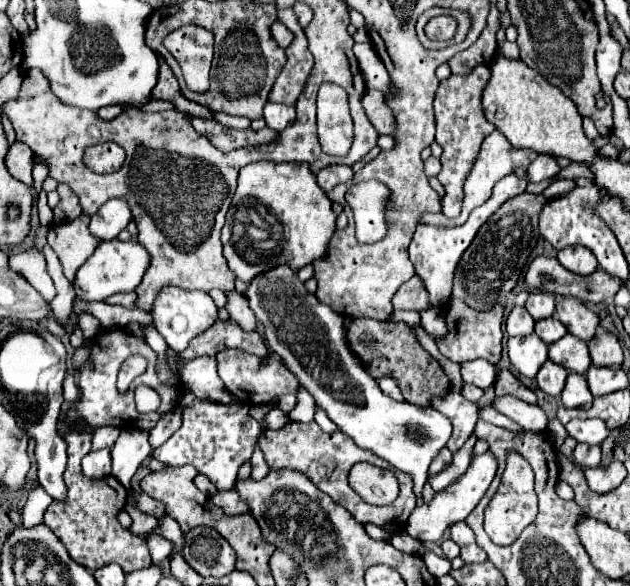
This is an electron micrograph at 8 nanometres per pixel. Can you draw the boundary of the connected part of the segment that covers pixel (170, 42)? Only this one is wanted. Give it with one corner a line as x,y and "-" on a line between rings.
181,26
163,40
163,46
179,62
189,90
209,90
209,68
213,60
213,34
209,30

